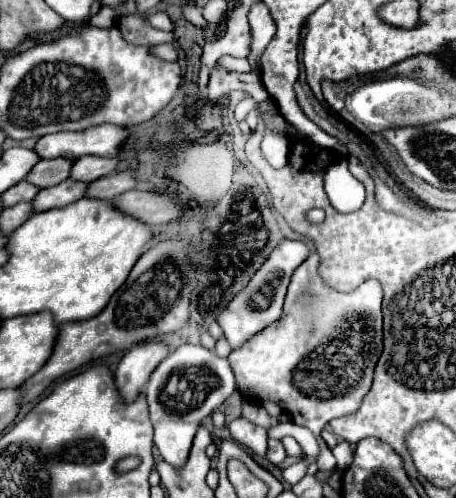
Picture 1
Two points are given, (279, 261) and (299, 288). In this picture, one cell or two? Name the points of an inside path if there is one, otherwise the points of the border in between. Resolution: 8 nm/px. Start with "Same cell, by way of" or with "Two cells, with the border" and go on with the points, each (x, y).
Two cells, with the border (243, 345), (256, 336), (258, 332), (267, 328), (267, 325), (281, 320), (283, 305), (292, 274), (308, 258), (312, 250)

